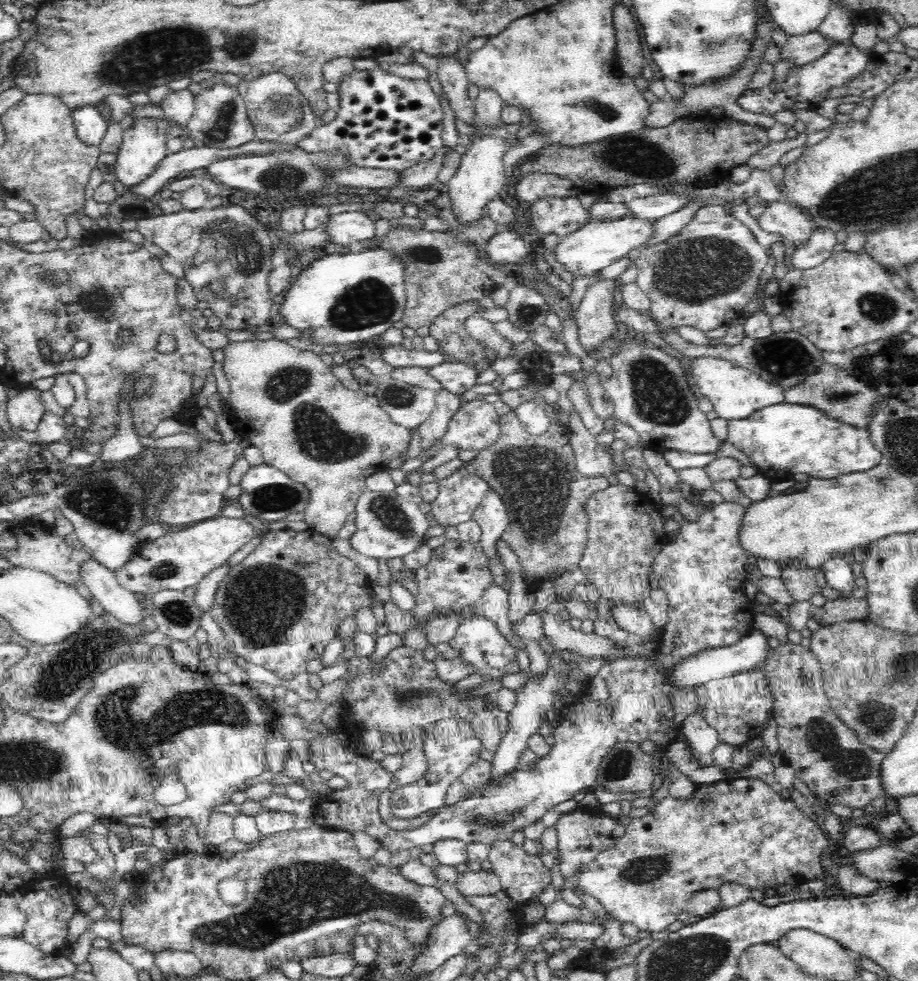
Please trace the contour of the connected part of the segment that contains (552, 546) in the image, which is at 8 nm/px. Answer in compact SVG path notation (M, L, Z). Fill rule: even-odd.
M511 409L499 418L497 440L488 448L479 450L474 458L464 464L468 472L486 480L489 488L503 499L510 523L501 536L502 542L506 542L508 548L512 548L512 552L518 556L521 573L524 573L523 580L532 591L538 590L544 581L558 579L579 568L585 544L588 542L587 503L593 495L605 490L611 483L603 476L586 477L577 469L575 454L566 432L567 427L560 426L554 420L542 434L530 434Z

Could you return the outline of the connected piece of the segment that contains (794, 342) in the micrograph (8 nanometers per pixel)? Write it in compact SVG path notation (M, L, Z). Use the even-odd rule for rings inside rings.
M796 331L772 333L768 338L752 340L744 338L742 344L732 346L732 348L714 348L713 346L694 346L686 344L681 336L676 332L670 332L668 336L664 336L664 341L672 345L682 356L715 356L728 360L736 366L740 366L757 374L762 380L770 384L778 384L784 391L790 390L804 382L806 376L816 374L820 366L824 364L824 358L820 350L810 339L806 338Z

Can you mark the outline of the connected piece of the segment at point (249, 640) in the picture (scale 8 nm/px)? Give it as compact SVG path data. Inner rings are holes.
M289 529L276 531L270 530L263 536L262 541L256 546L254 552L242 560L237 566L231 566L228 576L225 576L218 583L218 588L216 589L213 604L209 613L224 631L226 641L230 643L230 650L232 650L234 654L237 654L238 657L244 658L247 662L263 666L278 678L284 679L288 682L288 680L296 678L298 674L307 672L306 667L309 662L320 659L324 652L324 648L326 648L326 646L338 636L339 626L344 618L354 616L356 612L358 612L360 608L364 608L364 606L371 608L371 586L372 581L362 573L360 566L356 565L352 560L340 556L340 554L338 554L338 552L332 547L332 540L328 539L326 536L310 529L305 530L304 532L296 532Z

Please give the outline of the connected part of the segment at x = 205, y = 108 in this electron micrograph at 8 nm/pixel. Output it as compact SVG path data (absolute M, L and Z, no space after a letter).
M215 83L210 88L200 90L200 93L195 97L194 114L185 127L189 130L189 138L194 141L196 147L214 146L220 149L236 149L256 138L255 126L248 116L244 97L237 92L236 87L226 86L222 83Z

